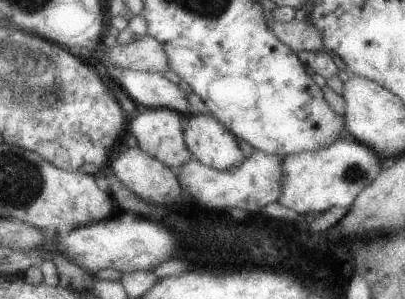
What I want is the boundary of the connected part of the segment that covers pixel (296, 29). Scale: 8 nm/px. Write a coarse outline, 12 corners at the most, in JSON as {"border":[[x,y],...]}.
{"border":[[308,19],[266,21],[289,49],[323,50],[321,33]]}

